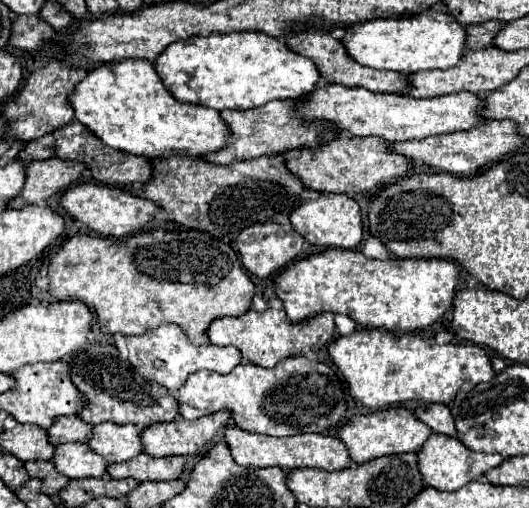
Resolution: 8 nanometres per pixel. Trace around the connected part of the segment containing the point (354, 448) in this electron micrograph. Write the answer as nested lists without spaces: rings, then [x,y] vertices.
[[[403,406],[399,408],[387,408],[387,410],[379,410],[373,414],[365,414],[365,416],[355,416],[353,420],[349,420],[341,430],[339,430],[339,438],[345,442],[345,446],[349,448],[351,460],[353,462],[369,462],[373,458],[379,456],[389,456],[389,454],[405,454],[405,452],[419,452],[423,448],[423,444],[427,442],[427,438],[431,436],[429,426],[425,426],[425,422],[421,422],[413,410],[407,410]]]

